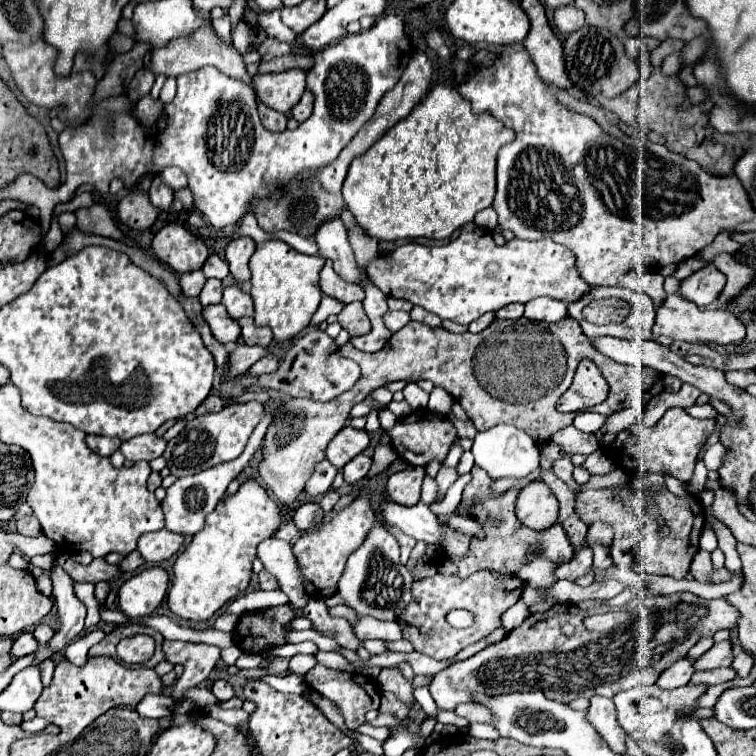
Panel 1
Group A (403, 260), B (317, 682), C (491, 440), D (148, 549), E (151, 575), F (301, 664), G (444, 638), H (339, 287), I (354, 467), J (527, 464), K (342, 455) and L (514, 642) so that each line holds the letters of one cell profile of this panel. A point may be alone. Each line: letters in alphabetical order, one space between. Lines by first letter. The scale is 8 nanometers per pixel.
A
B
C J
D
E
F
G
H
I
K
L

